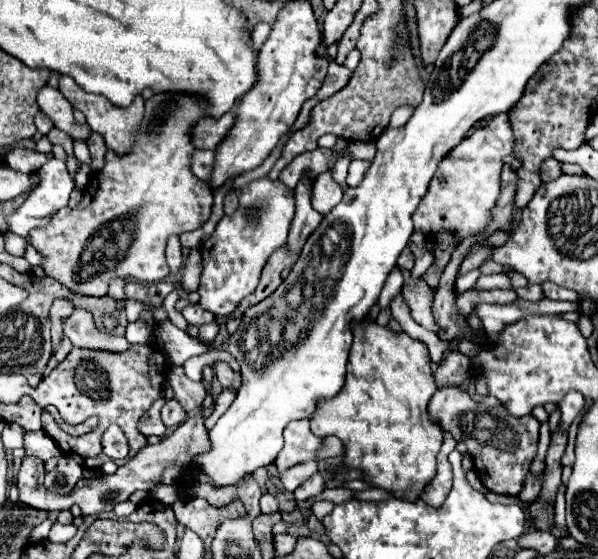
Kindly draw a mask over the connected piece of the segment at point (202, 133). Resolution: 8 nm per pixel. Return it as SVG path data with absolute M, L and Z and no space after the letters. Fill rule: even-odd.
M230 110L224 116L220 116L218 120L214 118L200 118L196 128L192 130L194 136L194 146L196 148L210 148L216 150L216 146L224 140L224 136L228 136L228 132L232 130L232 124L236 122L236 114Z

